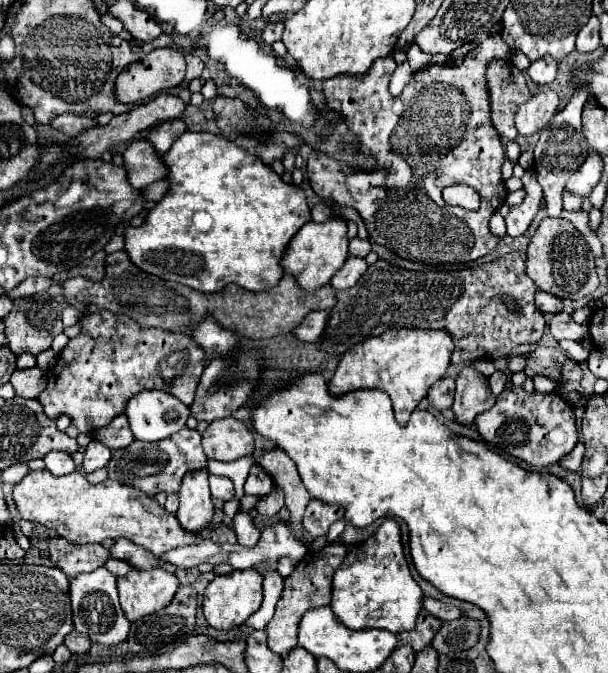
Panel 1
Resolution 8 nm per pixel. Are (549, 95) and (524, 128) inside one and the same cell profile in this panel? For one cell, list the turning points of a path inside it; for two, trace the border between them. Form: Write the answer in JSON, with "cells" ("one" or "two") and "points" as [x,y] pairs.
{"cells":"one","points":[[546,104],[537,115]]}

